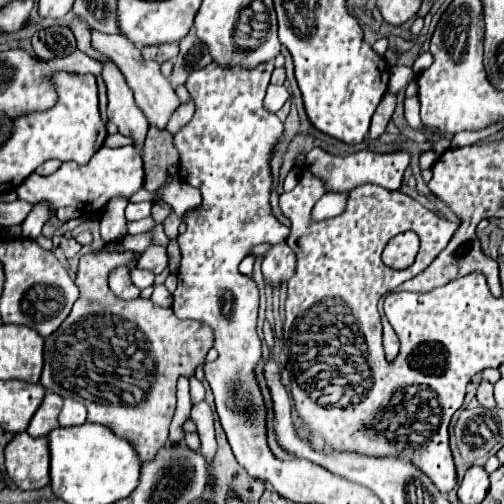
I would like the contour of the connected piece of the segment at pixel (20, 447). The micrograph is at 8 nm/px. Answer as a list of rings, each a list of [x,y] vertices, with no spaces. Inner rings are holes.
[[[18,433],[4,449],[6,473],[22,491],[34,491],[48,485],[48,439],[32,439],[28,433]]]

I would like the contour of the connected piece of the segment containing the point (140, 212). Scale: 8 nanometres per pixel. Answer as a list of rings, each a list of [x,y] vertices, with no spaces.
[[[128,203],[126,207],[126,219],[128,221],[138,221],[138,219],[144,219],[144,217],[150,217],[150,211],[152,211],[152,203]]]

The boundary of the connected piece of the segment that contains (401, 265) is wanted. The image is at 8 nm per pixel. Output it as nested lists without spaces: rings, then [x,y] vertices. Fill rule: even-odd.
[[[407,231],[398,234],[386,244],[382,252],[382,261],[392,269],[406,269],[412,265],[418,253],[418,237],[416,233]]]

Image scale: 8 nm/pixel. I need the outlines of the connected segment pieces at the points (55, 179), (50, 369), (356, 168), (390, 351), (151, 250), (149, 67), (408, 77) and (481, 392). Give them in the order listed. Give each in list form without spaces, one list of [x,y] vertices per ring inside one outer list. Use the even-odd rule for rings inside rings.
[[[126,145],[120,149],[108,149],[102,147],[86,165],[76,165],[74,161],[66,161],[60,165],[60,169],[52,175],[38,175],[32,173],[18,189],[18,199],[28,201],[28,203],[38,203],[38,201],[48,201],[52,207],[74,207],[84,215],[96,215],[98,211],[104,211],[106,205],[114,197],[130,199],[136,191],[144,187],[144,167],[142,167],[142,157],[140,153]]]
[[[106,249],[90,251],[80,257],[76,273],[80,297],[60,329],[46,337],[40,383],[64,399],[68,397],[84,403],[90,423],[108,427],[114,435],[132,443],[140,461],[150,461],[168,441],[168,427],[176,409],[176,379],[180,375],[190,377],[198,365],[204,365],[204,357],[212,347],[212,329],[198,321],[182,321],[172,309],[162,309],[146,299],[118,299],[108,287],[108,275],[112,269],[128,267],[136,259],[138,253],[134,251]],[[116,315],[124,315],[124,319],[116,319]],[[120,321],[130,321],[134,329],[140,331],[138,335],[146,345],[142,341],[130,343],[138,349],[146,347],[146,357],[142,361],[138,361],[136,355],[128,355],[126,349],[114,353],[108,345],[108,341],[126,341],[126,337],[120,337]],[[96,357],[112,359],[108,361],[112,369],[100,369]],[[126,391],[144,391],[144,403],[126,403]]]
[[[312,149],[306,155],[306,169],[316,175],[318,179],[322,179],[324,189],[328,193],[336,193],[336,191],[346,191],[346,189],[354,189],[358,185],[366,185],[366,183],[374,183],[380,187],[386,187],[390,191],[400,189],[402,185],[402,173],[406,171],[410,163],[410,155],[406,151],[398,151],[398,153],[374,153],[374,151],[358,151],[346,157],[334,157],[322,149]]]
[[[382,297],[378,302],[378,310],[381,314],[381,322],[383,326],[382,342],[384,351],[386,351],[386,359],[388,359],[388,361],[394,361],[396,355],[398,355],[398,337],[396,337],[394,329],[390,327],[390,323],[386,319],[386,316],[384,316],[384,299],[385,298]]]
[[[152,245],[148,247],[142,255],[140,261],[136,263],[138,269],[148,269],[154,275],[160,275],[164,269],[168,269],[168,255],[166,255],[166,247],[160,245]]]
[[[92,31],[92,47],[96,47],[96,51],[100,51],[102,55],[106,55],[112,63],[116,63],[116,67],[120,69],[120,73],[124,75],[128,87],[134,93],[136,105],[142,109],[142,113],[146,115],[148,123],[160,129],[166,129],[168,119],[172,117],[172,111],[176,111],[176,107],[180,105],[170,81],[160,73],[160,65],[154,61],[144,61],[144,57],[140,55],[140,49],[134,47],[134,43],[130,43],[126,37],[122,35],[108,35],[108,33],[100,33],[100,31]]]
[[[394,65],[394,67],[390,69],[388,93],[394,93],[394,95],[396,95],[398,91],[406,89],[408,83],[412,81],[412,75],[414,75],[414,71],[412,71],[410,67],[398,67],[398,65]]]
[[[482,381],[482,383],[478,385],[476,399],[478,399],[478,403],[480,403],[482,407],[494,407],[496,403],[494,403],[494,397],[492,397],[492,383]]]

